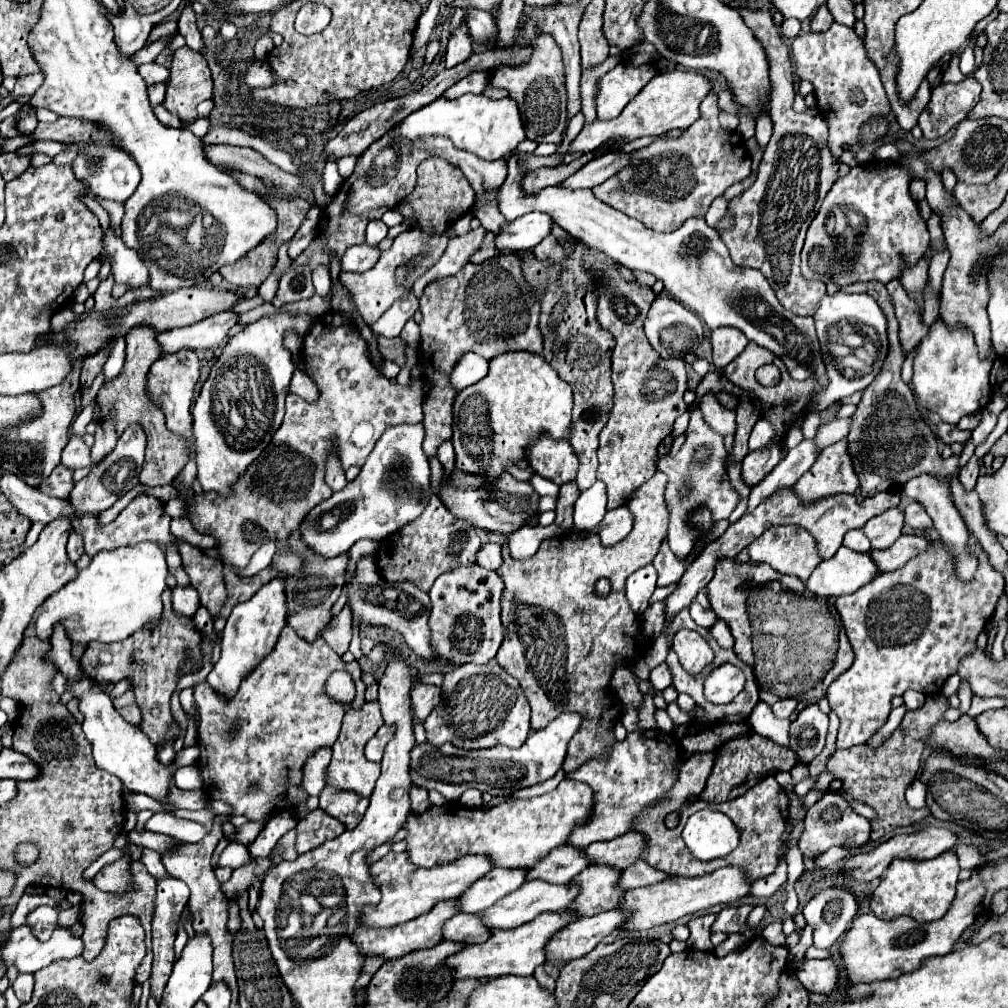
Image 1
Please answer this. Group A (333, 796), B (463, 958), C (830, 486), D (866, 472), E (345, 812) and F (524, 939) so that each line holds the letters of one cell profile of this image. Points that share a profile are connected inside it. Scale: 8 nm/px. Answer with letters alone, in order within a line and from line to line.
A E
B F
C
D

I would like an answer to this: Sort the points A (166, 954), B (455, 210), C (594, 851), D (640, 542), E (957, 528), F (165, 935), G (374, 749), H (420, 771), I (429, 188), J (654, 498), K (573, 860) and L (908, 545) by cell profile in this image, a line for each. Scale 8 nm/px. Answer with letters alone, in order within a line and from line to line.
A F
B I
C
D J
E
G
H
K
L

